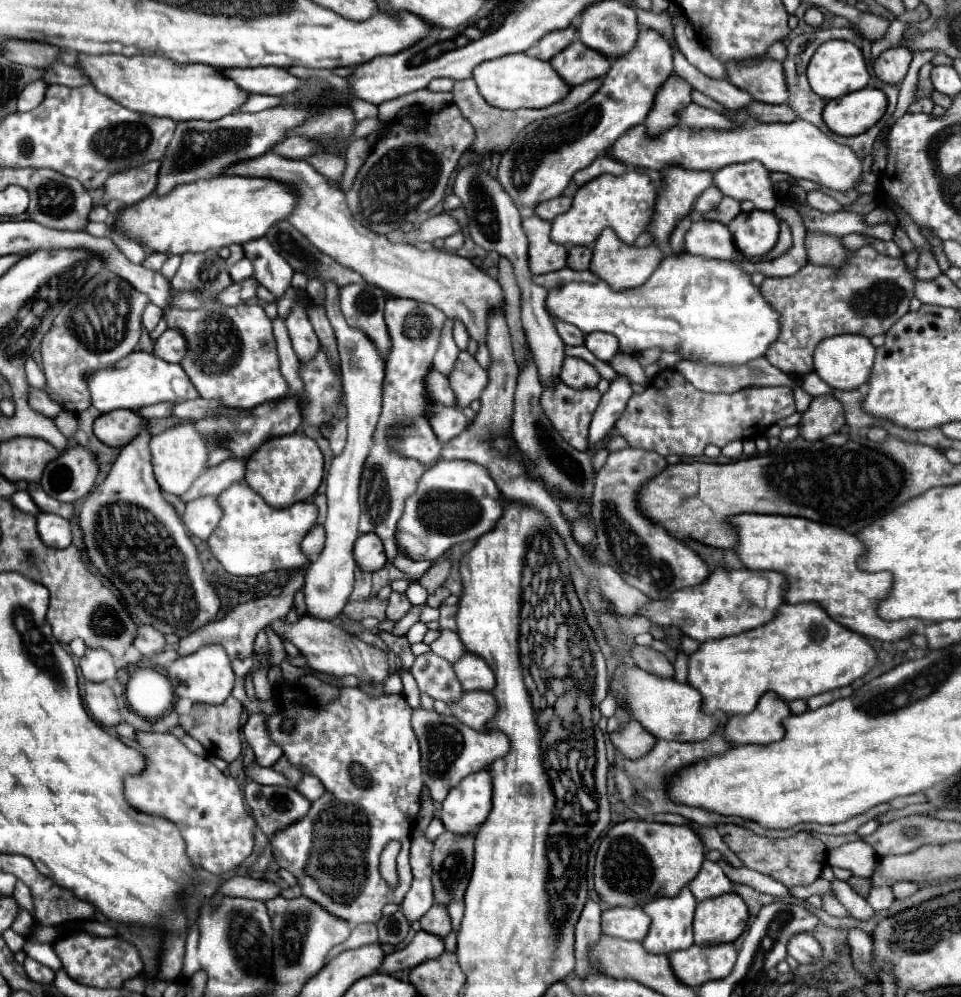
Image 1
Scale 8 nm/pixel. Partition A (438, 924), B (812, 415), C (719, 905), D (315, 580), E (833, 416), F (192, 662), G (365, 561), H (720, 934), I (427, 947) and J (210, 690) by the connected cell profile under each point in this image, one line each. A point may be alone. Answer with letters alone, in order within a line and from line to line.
A
B E
C H
D
F J
G
I

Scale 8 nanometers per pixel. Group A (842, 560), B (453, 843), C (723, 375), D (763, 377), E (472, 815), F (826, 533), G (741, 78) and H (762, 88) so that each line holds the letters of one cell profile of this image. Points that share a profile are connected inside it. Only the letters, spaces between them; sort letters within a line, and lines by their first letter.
A F
B
C D
E
G H

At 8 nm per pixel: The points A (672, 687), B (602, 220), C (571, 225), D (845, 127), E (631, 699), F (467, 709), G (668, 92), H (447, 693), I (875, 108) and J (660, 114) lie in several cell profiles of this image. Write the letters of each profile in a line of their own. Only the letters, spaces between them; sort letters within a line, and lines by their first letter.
A E
B C
D I
F
G J
H

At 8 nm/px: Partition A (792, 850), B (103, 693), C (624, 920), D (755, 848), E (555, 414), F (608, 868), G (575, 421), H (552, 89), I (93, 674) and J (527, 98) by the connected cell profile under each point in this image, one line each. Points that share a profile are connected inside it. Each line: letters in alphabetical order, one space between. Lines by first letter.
A D
B
C
E G
F
H J
I

